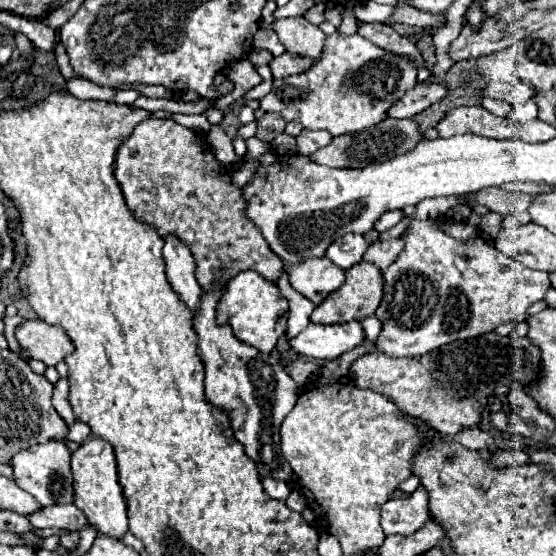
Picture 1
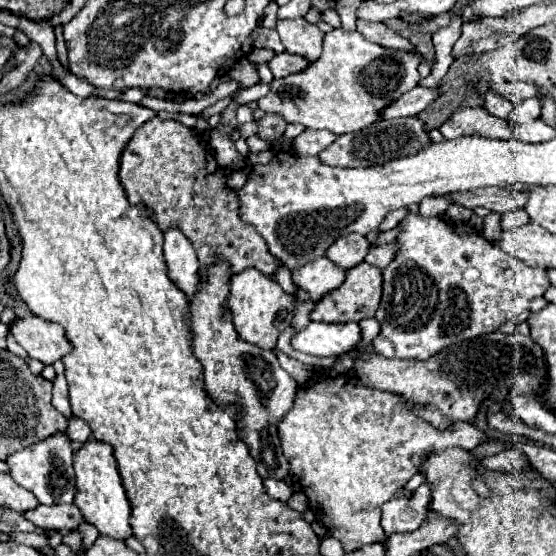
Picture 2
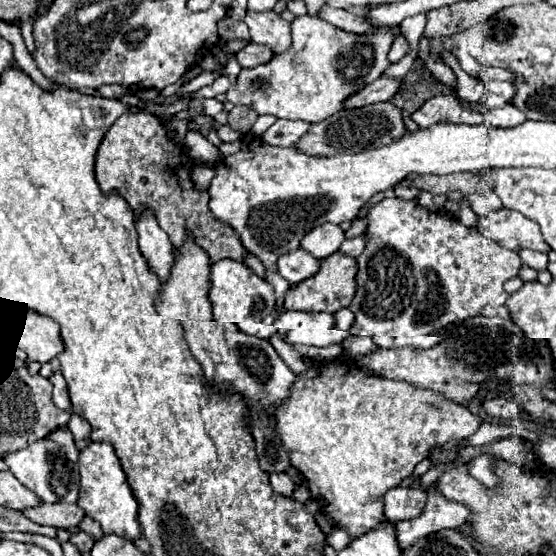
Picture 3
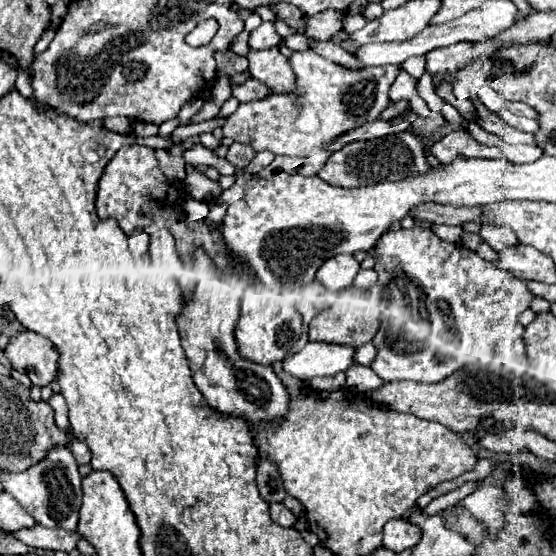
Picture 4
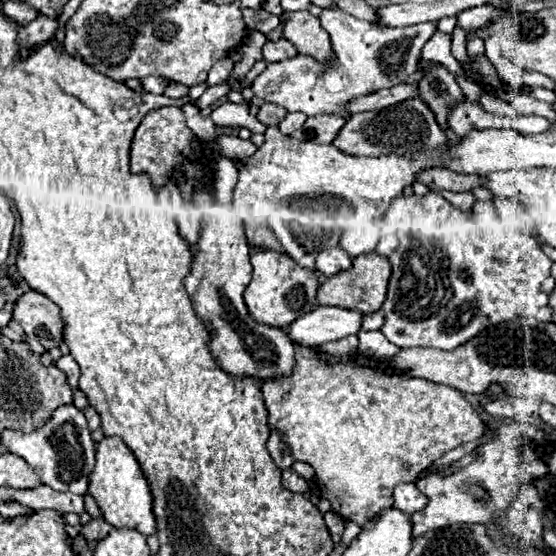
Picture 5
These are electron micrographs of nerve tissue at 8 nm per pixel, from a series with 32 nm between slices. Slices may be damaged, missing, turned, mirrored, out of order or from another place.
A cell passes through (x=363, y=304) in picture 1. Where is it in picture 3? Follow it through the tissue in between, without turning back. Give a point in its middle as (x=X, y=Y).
(x=334, y=287)

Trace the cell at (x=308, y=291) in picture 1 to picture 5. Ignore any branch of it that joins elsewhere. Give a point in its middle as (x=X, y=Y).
(x=332, y=261)

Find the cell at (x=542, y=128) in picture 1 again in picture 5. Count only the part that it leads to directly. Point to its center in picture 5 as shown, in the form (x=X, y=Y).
(x=527, y=125)

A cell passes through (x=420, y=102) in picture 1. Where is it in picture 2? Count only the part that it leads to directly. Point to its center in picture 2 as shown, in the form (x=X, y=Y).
(x=412, y=105)

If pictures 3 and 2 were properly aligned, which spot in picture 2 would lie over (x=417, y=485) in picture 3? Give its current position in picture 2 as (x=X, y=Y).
(x=414, y=497)

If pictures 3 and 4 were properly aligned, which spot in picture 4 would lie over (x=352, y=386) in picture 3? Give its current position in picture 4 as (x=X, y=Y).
(x=353, y=418)

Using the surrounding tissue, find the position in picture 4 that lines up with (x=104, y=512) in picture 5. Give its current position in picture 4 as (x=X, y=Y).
(x=95, y=548)

